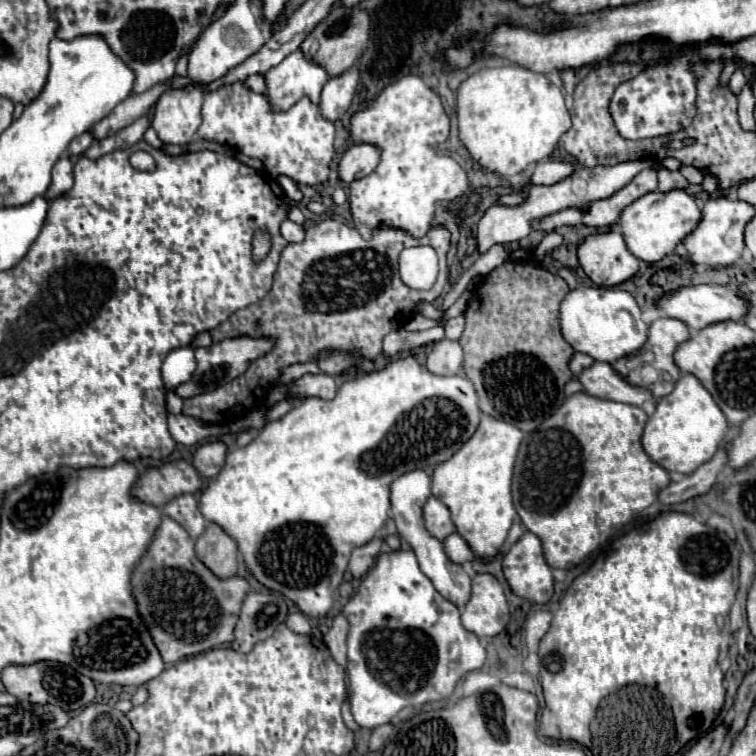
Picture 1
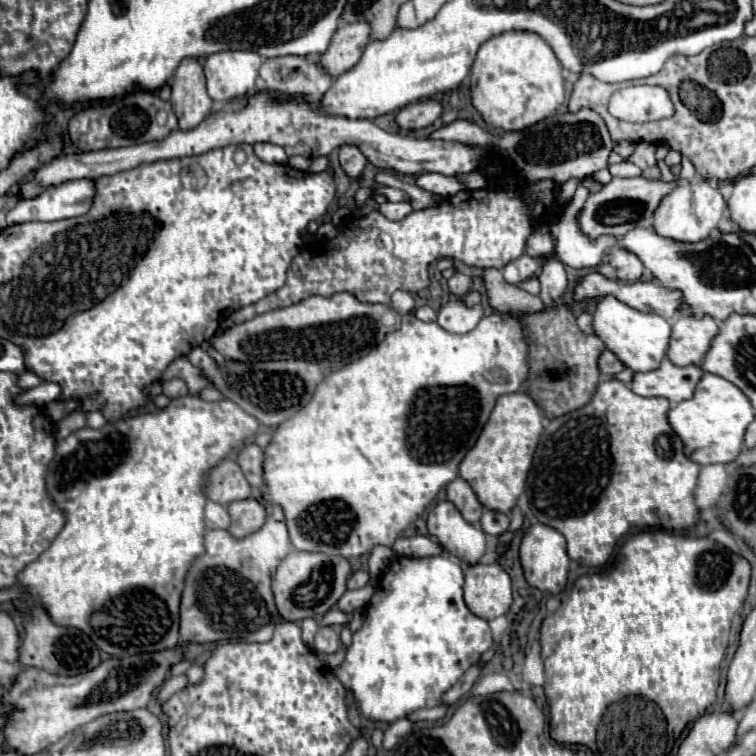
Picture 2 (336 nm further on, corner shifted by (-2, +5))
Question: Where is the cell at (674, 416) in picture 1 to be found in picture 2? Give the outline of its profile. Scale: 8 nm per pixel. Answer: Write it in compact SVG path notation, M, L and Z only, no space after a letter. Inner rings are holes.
M705 374L695 388L695 396L691 400L679 402L669 410L669 424L679 434L685 444L685 454L697 464L719 464L719 462L733 462L745 438L745 428L753 422L755 410L749 398L729 380Z

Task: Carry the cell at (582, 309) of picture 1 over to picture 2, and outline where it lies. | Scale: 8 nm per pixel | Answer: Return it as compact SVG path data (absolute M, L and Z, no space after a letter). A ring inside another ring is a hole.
M605 296L597 302L597 308L593 312L593 328L595 334L605 342L605 346L635 372L649 372L659 368L661 360L667 354L671 324L657 314L645 314L635 308L629 308L613 296Z

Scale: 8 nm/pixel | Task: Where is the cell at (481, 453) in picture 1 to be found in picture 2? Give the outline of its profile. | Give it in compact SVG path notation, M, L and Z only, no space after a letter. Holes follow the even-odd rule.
M523 392L503 394L497 398L497 404L477 444L469 450L459 466L459 476L469 482L485 508L509 512L517 504L517 498L525 488L535 446L543 432L543 418L543 410L539 410L539 406L535 406L535 400Z

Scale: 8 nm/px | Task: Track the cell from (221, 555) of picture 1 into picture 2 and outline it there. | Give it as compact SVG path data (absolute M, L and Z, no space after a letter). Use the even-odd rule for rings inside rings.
M247 498L247 500L239 500L239 502L231 502L229 514L231 514L229 532L235 538L243 538L243 536L257 532L263 526L263 522L267 518L267 508L261 500Z

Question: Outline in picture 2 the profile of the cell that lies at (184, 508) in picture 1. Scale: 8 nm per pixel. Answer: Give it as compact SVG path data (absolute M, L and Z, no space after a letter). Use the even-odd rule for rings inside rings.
M207 502L207 506L205 506L205 526L209 530L215 530L215 528L229 528L229 524L231 524L231 518L229 518L227 508L217 504L217 502Z

